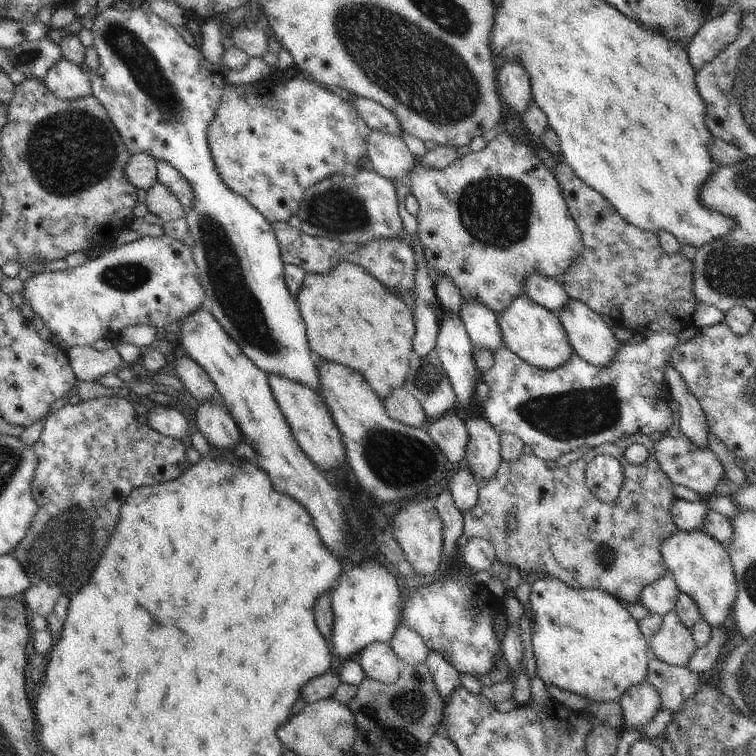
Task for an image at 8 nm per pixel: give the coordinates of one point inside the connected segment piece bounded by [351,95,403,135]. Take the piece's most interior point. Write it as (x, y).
(377, 117)

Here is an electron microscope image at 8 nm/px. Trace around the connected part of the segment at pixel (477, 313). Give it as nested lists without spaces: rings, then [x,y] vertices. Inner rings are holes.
[[[476,299],[463,300],[459,315],[474,349],[486,347],[494,352],[498,347],[504,347],[497,314],[485,304]]]

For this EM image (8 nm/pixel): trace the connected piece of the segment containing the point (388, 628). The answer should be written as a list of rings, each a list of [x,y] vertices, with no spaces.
[[[368,557],[347,572],[342,571],[336,586],[330,590],[331,607],[334,613],[332,642],[333,656],[352,659],[373,642],[388,643],[395,633],[403,614],[397,576],[388,571],[376,558]]]

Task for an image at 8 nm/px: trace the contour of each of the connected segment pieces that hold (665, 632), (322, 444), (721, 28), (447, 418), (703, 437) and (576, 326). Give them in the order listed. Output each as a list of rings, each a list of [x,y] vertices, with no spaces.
[[[674,609],[669,610],[663,616],[659,631],[652,637],[652,654],[668,664],[686,667],[697,649],[692,631],[684,626]]]
[[[276,373],[268,374],[268,378],[274,398],[279,404],[282,414],[286,417],[294,438],[309,459],[322,472],[331,472],[344,460],[347,460],[341,432],[336,428],[322,394],[312,390],[308,385]]]
[[[731,7],[722,16],[704,22],[687,46],[690,64],[696,73],[738,36],[742,17],[740,10]]]
[[[453,411],[432,422],[427,433],[451,463],[458,463],[465,457],[469,434],[465,422]]]
[[[670,362],[665,372],[665,383],[668,385],[671,397],[680,403],[677,417],[682,434],[687,436],[697,449],[708,449],[708,434],[711,430],[706,415],[699,400],[685,386],[681,374]]]
[[[568,299],[557,315],[580,358],[599,367],[611,363],[621,343],[601,315],[578,299]]]

